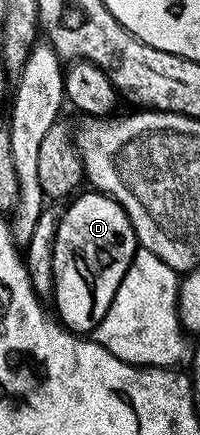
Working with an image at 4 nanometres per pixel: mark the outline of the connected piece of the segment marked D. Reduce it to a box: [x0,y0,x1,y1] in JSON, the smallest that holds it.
[52,192,139,335]

